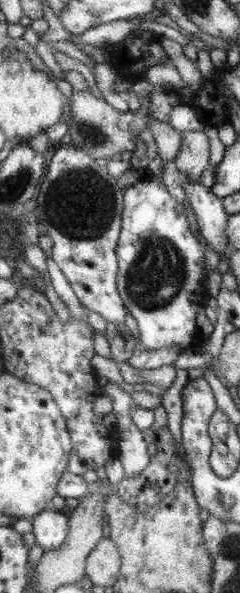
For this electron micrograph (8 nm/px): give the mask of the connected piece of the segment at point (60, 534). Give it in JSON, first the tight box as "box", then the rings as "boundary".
{"box":[31,507,69,552],"boundary":[[[49,507],[33,517],[31,522],[35,544],[43,552],[56,550],[65,543],[66,536],[69,534],[69,520],[66,520],[66,516],[58,514],[58,511]]]}

